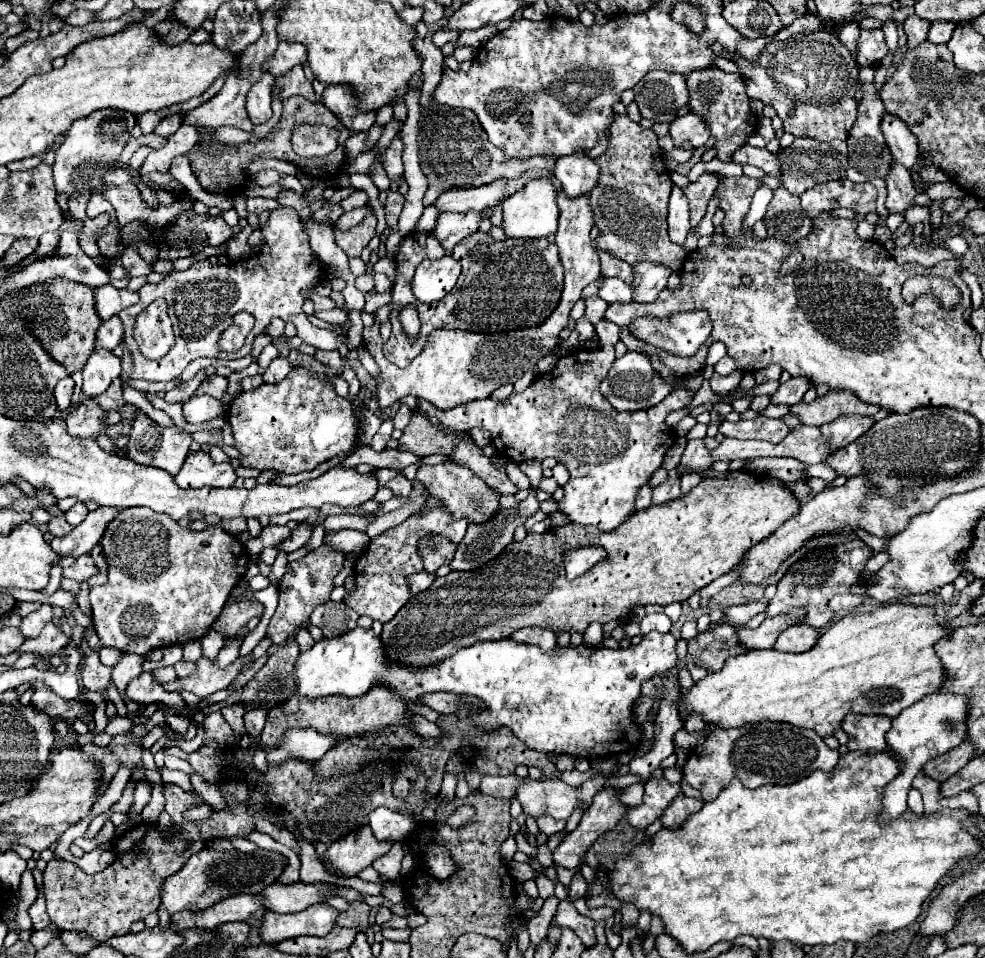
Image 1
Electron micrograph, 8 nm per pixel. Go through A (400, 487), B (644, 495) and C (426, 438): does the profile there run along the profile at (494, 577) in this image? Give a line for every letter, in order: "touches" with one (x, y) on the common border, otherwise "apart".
A: apart
B: touches (645, 508)
C: apart

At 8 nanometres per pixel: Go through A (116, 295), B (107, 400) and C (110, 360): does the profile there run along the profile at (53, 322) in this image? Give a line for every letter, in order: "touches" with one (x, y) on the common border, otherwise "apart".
A: touches (95, 306)
B: apart
C: touches (87, 358)

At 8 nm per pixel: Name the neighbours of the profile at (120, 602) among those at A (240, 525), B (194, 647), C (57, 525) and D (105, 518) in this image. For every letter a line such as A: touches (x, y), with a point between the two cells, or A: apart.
A: touches (226, 531)
B: touches (191, 640)
C: apart
D: touches (108, 525)

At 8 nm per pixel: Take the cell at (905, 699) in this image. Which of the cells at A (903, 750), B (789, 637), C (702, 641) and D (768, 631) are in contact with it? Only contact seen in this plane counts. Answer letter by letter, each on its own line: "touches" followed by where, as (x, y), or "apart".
A: touches (914, 703)
B: touches (800, 651)
C: touches (729, 658)
D: touches (760, 649)

